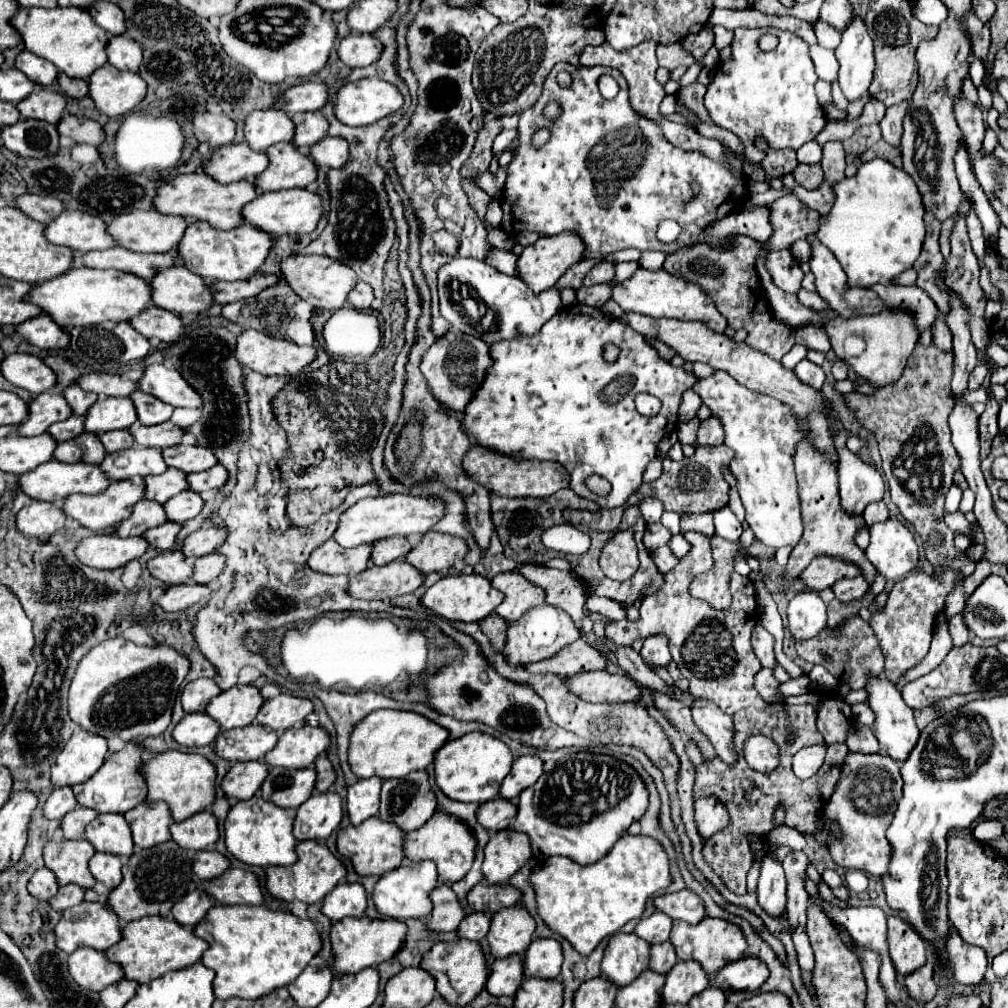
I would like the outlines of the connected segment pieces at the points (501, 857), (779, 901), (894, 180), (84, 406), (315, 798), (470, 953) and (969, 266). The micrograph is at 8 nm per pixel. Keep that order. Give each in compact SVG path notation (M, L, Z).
M512 829L494 833L484 847L482 875L486 883L506 885L530 855L530 839L524 833L514 833Z
M772 857L764 859L760 867L760 879L756 887L756 897L760 907L770 917L784 917L786 913L786 877L780 863Z
M874 159L870 163L862 163L858 173L850 179L840 181L832 193L834 193L834 205L828 215L820 217L820 229L816 235L842 265L850 287L872 287L876 283L888 285L902 271L914 265L914 261L922 251L926 227L922 221L924 217L922 197L908 173L904 173L902 169L896 169L888 161Z
M78 385L66 387L64 399L68 401L68 407L72 409L74 415L86 415L88 407L94 405L94 401L96 401L94 393L82 393L82 389L78 389Z
M314 793L306 803L298 807L294 819L294 837L304 839L328 839L330 833L342 821L342 801L336 793Z
M462 939L454 943L434 945L434 949L430 949L422 957L420 967L434 977L436 991L450 1005L468 1005L484 989L484 983L488 977L488 969L486 969L486 961L484 961L480 945L474 941L462 941Z
M956 213L956 221L954 221L954 229L950 235L950 257L946 259L946 285L950 287L950 291L962 301L962 305L970 311L970 321L968 321L968 329L972 335L972 343L976 347L976 351L986 349L988 343L988 327L984 323L984 307L986 307L986 295L978 283L980 271L978 271L978 259L970 247L970 239L968 239L968 227L966 227L966 215Z

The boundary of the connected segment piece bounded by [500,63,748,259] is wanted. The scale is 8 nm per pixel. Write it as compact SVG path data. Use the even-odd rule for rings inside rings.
M558 63L550 71L550 77L546 77L542 97L534 103L534 109L526 109L526 113L520 115L520 127L518 127L520 147L516 149L514 159L508 165L508 179L502 193L502 211L504 211L500 223L502 231L508 237L518 237L518 233L522 231L534 231L538 235L558 235L562 231L576 233L586 247L582 255L584 259L608 257L614 251L628 247L634 247L638 251L654 249L666 255L698 243L706 243L720 251L732 249L734 235L714 241L706 235L706 229L712 223L720 221L722 217L730 215L736 207L746 203L748 177L742 171L742 161L733 155L726 155L726 163L716 163L700 151L684 151L674 147L672 143L666 141L666 137L656 123L634 113L634 109L628 105L624 91L620 91L614 101L606 101L598 91L598 79L602 75L612 75L618 81L618 71L608 67L574 69L566 63ZM558 71L568 71L572 75L572 85L568 89L558 87L556 83ZM554 99L562 105L564 111L556 121L548 121L542 117L542 109L548 101ZM538 129L550 129L550 139L548 143L536 149L528 141L532 139L532 133ZM690 181L700 183L698 195L692 193ZM664 219L674 219L682 227L678 241L670 245L660 243L656 239L656 227Z

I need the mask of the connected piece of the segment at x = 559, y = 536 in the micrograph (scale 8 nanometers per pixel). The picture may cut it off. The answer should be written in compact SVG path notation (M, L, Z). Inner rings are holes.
M568 523L546 529L540 539L542 539L544 547L562 551L562 553L572 553L572 555L582 555L590 547L590 537L584 531L580 531Z

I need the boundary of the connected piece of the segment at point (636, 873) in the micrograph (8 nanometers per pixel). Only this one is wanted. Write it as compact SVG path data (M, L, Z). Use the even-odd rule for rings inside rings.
M624 833L614 843L610 853L606 853L602 857L602 861L596 861L592 865L578 865L578 863L574 863L574 861L570 861L566 857L548 857L548 859L544 859L538 865L532 867L532 873L530 873L528 881L530 881L530 885L532 885L534 893L536 893L538 915L542 917L546 927L556 931L564 939L568 939L570 945L580 955L586 957L596 949L596 945L604 937L616 933L628 921L640 919L642 913L644 913L648 897L660 893L662 889L666 889L672 883L672 877L670 877L668 855L658 845L658 841L654 841L652 837L644 837L644 835L632 837L632 835Z

